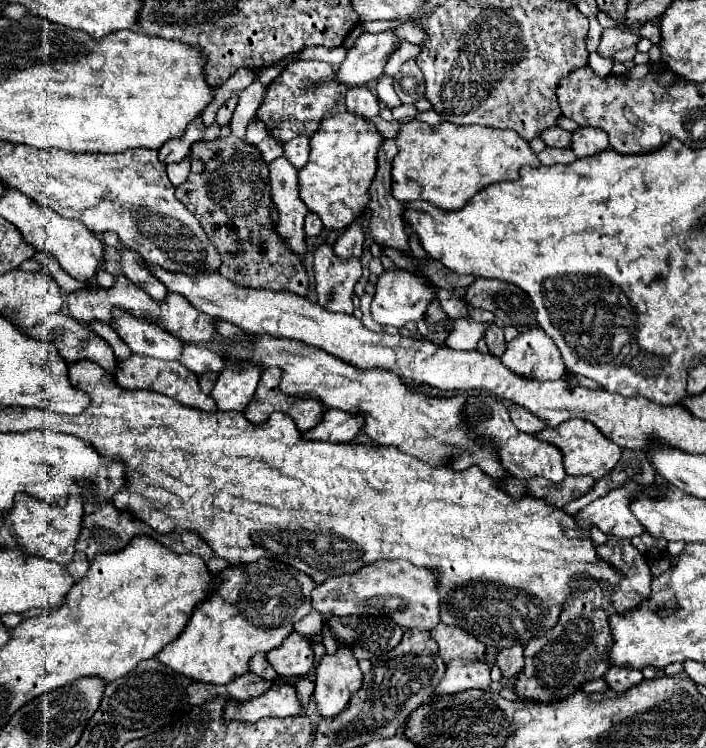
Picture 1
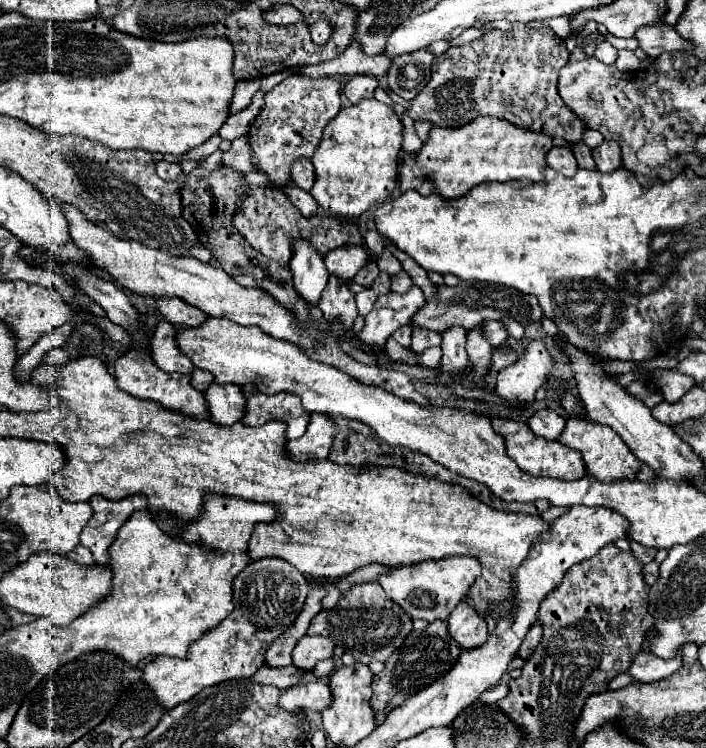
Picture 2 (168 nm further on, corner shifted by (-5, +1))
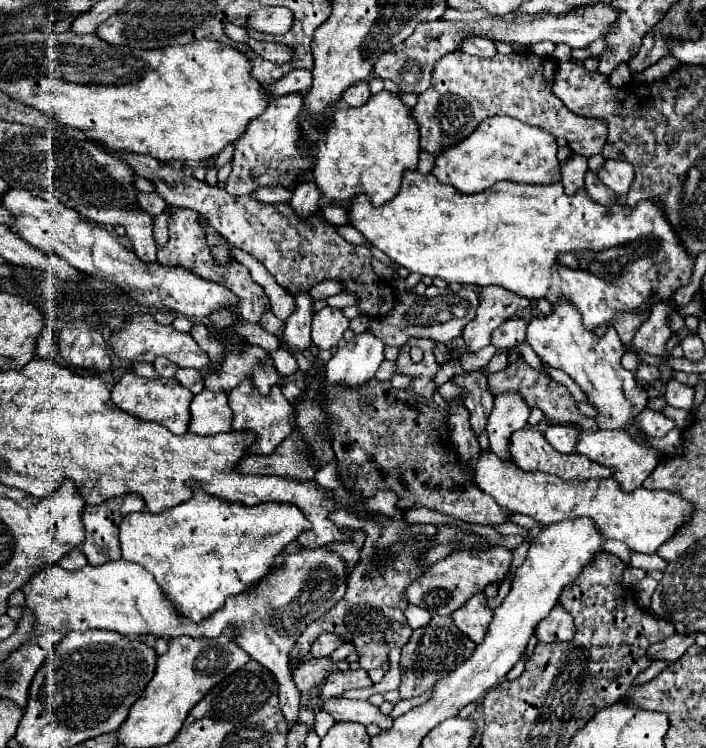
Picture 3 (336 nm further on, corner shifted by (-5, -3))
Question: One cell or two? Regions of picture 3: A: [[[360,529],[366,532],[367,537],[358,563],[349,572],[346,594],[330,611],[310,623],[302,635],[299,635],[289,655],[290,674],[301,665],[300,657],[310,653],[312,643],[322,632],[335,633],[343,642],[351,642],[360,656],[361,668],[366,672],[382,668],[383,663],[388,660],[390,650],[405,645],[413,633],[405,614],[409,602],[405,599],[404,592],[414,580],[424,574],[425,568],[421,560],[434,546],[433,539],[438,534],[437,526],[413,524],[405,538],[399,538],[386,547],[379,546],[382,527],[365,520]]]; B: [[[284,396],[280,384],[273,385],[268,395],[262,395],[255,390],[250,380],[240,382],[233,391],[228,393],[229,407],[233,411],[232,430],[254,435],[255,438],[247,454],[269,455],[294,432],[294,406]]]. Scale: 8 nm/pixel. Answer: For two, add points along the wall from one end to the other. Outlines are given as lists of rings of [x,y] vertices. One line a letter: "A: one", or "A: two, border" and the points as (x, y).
A: one
B: one

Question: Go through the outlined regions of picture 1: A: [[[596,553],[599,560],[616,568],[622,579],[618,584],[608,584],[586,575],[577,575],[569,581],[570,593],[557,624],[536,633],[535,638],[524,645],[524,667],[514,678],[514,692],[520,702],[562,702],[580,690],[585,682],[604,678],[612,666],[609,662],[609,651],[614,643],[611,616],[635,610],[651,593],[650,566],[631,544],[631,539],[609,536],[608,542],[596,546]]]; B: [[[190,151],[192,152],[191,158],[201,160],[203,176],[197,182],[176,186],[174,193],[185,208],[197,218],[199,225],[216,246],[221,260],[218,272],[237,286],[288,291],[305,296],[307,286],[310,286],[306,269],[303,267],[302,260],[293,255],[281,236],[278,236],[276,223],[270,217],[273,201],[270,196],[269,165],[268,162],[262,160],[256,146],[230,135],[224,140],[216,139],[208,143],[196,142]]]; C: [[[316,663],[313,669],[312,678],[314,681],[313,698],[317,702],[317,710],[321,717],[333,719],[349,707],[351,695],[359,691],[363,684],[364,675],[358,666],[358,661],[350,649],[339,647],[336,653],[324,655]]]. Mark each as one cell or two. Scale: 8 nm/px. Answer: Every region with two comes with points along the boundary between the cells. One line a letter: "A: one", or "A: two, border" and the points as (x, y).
A: one
B: one
C: one

